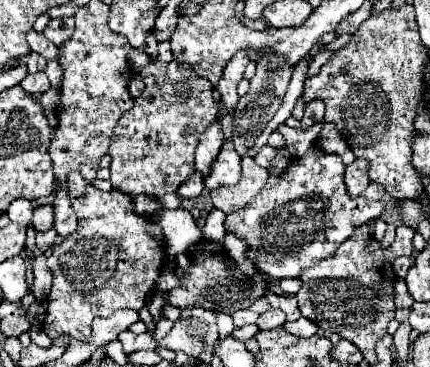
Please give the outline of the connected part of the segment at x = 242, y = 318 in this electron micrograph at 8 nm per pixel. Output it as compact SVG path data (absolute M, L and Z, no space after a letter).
M235 310L233 322L235 322L235 326L239 328L239 326L245 326L245 324L255 324L255 322L257 322L257 316L259 316L259 314L255 314L255 312L251 312L251 310Z

